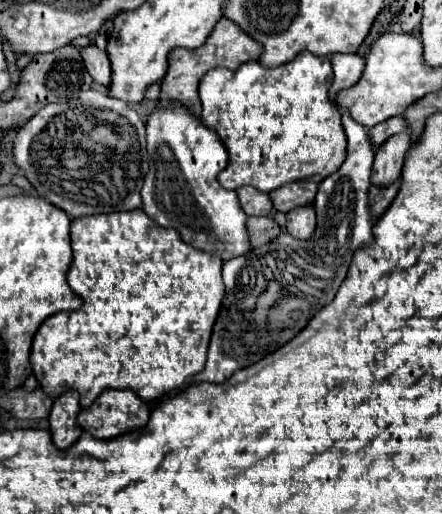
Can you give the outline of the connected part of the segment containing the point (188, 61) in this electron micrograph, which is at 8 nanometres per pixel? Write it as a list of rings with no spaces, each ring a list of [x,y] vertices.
[[[221,18],[217,22],[215,30],[211,32],[209,40],[201,48],[195,48],[195,50],[175,48],[169,54],[169,70],[161,84],[161,100],[177,100],[183,106],[187,106],[191,112],[201,114],[201,104],[199,104],[199,94],[197,94],[197,86],[199,86],[201,78],[213,68],[237,70],[241,64],[245,64],[249,60],[259,60],[261,52],[263,52],[261,44],[255,42],[253,38],[249,38],[249,34],[245,30],[241,30],[229,18]]]

